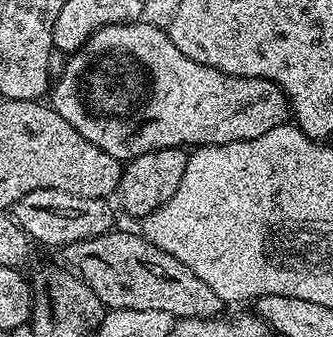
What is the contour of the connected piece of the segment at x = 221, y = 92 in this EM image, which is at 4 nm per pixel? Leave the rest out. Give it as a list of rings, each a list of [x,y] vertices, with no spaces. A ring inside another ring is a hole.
[[[143,20],[96,30],[88,39],[88,45],[80,47],[69,58],[72,59],[65,64],[60,79],[57,82],[55,79],[51,87],[52,109],[66,120],[66,124],[70,124],[70,128],[86,136],[90,144],[121,160],[171,146],[199,148],[254,140],[270,132],[270,128],[285,125],[290,118],[288,97],[281,92],[278,84],[265,78],[230,76],[198,64],[174,48],[168,39],[167,29],[151,26]]]

